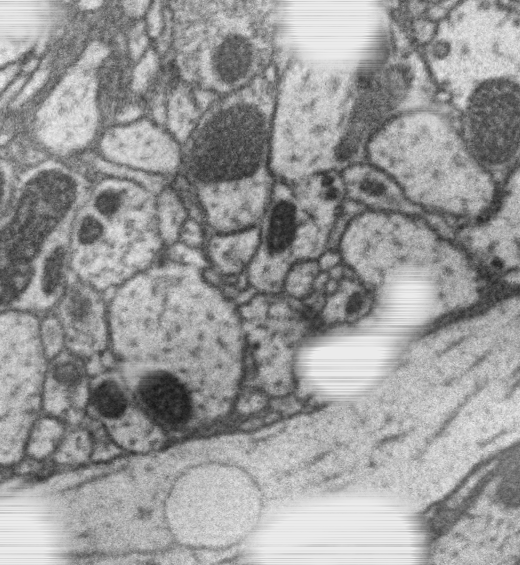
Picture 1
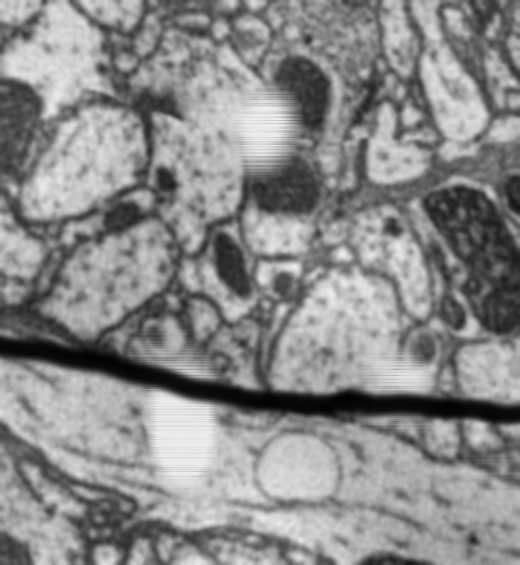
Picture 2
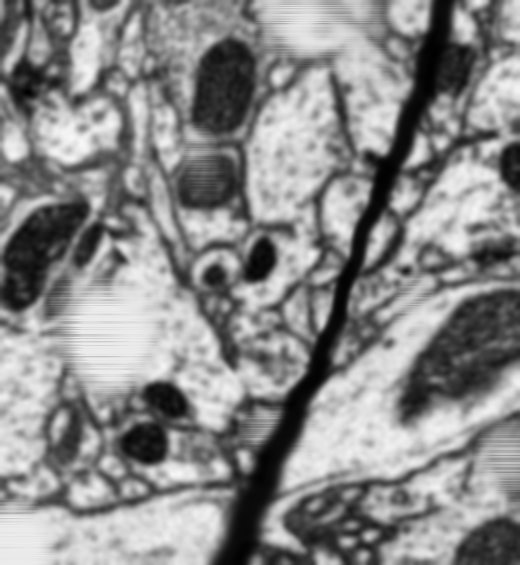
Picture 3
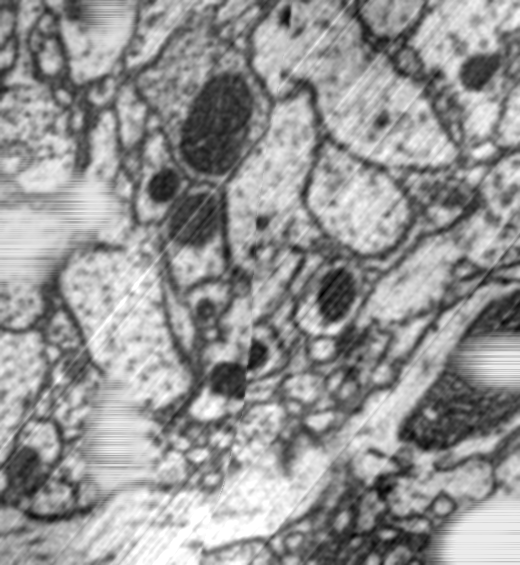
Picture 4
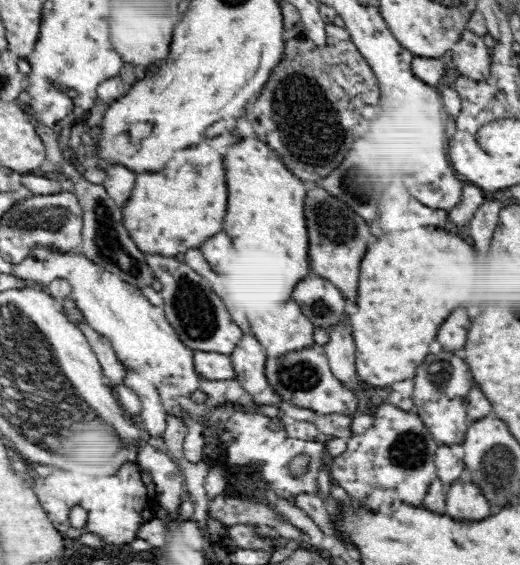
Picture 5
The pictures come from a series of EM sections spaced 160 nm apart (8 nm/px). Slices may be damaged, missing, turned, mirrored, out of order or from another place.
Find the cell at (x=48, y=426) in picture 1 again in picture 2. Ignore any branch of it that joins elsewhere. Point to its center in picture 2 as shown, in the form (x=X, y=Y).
(x=476, y=430)

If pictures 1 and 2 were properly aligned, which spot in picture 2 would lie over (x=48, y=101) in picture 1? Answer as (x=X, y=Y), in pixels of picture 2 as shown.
(x=485, y=115)

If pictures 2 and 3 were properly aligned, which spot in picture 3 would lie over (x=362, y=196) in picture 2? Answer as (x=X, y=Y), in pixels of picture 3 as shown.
(x=141, y=175)

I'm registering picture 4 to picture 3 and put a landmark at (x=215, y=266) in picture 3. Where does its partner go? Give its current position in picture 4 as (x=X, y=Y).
(x=210, y=288)

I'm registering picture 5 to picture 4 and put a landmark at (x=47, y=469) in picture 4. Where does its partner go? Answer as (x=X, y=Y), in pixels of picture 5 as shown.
(x=469, y=455)

